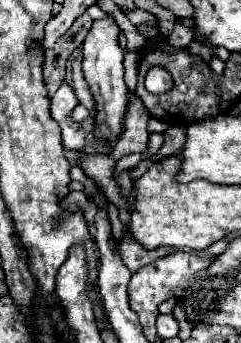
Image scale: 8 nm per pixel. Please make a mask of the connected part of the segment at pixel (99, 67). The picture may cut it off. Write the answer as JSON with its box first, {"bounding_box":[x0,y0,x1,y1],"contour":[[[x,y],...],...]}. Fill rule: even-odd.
{"bounding_box":[83,16,127,142],"contour":[[[109,16],[105,20],[95,20],[83,42],[83,76],[95,100],[95,130],[93,136],[105,142],[113,142],[123,132],[123,116],[127,110],[127,86],[123,82],[123,50],[117,42],[119,26]]]}

